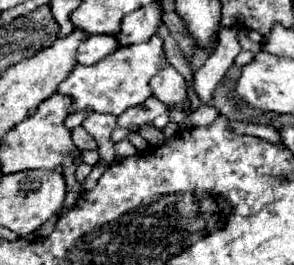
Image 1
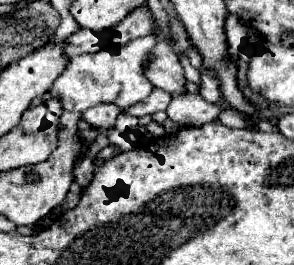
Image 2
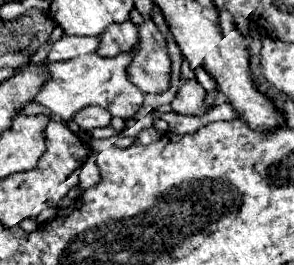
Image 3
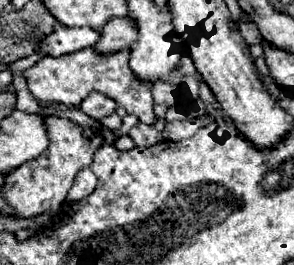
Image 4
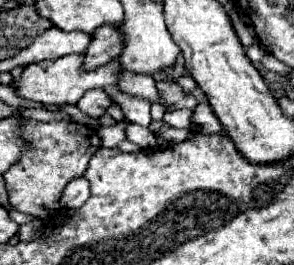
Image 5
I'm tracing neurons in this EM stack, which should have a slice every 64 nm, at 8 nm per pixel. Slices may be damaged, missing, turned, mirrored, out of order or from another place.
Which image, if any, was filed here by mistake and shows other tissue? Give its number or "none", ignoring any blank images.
none

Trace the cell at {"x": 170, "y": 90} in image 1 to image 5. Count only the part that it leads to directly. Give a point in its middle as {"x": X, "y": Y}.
{"x": 148, "y": 46}

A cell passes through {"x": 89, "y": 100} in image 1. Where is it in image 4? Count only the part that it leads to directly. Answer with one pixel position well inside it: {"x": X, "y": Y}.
{"x": 69, "y": 79}

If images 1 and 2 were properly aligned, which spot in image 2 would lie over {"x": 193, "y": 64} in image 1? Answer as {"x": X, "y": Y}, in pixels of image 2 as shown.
{"x": 197, "y": 58}

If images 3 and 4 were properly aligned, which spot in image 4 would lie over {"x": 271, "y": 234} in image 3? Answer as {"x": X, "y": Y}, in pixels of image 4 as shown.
{"x": 270, "y": 235}

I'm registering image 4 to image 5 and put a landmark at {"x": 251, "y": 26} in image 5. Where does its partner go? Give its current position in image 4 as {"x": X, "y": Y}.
{"x": 252, "y": 21}

